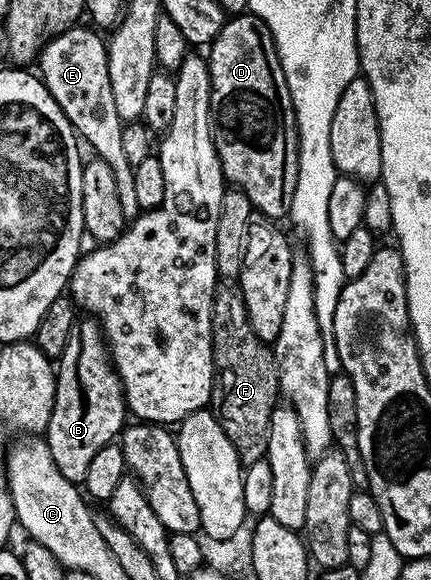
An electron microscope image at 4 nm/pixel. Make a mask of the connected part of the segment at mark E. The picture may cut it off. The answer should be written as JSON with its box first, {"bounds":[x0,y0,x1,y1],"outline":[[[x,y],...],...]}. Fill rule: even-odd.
{"bounds":[38,26,141,221],"outline":[[[84,26],[70,27],[40,48],[38,74],[54,101],[58,101],[58,109],[66,113],[77,136],[85,144],[88,142],[92,146],[91,154],[110,165],[114,181],[118,184],[118,201],[122,201],[122,213],[125,220],[131,221],[141,213],[141,209],[134,189],[134,164],[126,161],[122,146],[125,120],[118,117],[118,108],[114,106],[114,92],[110,90],[108,49],[99,30]]]}

